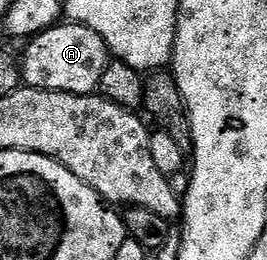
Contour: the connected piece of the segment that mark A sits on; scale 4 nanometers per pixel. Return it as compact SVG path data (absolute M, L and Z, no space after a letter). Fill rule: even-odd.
M68 21L58 22L55 27L48 27L46 31L41 31L34 35L32 39L24 44L25 56L20 56L19 66L21 77L26 87L34 87L40 91L62 91L72 95L91 95L101 86L103 69L111 62L109 46L95 33L95 29L87 29L78 23Z

